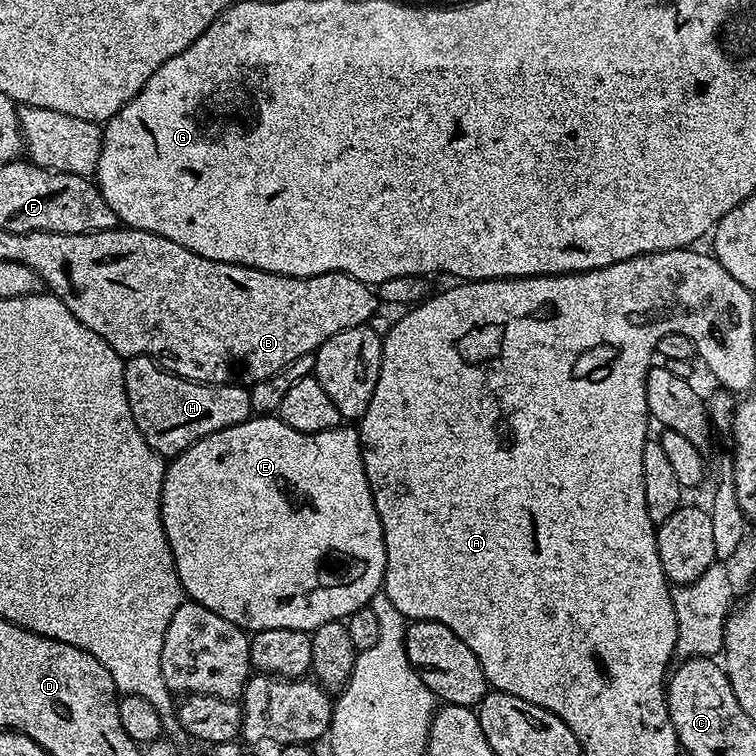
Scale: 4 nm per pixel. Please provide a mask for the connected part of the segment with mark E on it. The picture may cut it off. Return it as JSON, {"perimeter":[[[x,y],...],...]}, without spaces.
{"perimeter":[[[253,415],[241,424],[223,428],[214,434],[206,434],[206,438],[194,442],[185,452],[180,452],[167,461],[160,491],[160,517],[164,533],[170,542],[170,550],[174,554],[174,566],[178,570],[185,597],[195,604],[206,606],[206,610],[214,610],[214,614],[222,614],[226,622],[234,622],[234,626],[249,634],[262,630],[302,630],[311,634],[318,626],[326,626],[326,622],[347,621],[359,608],[371,605],[372,599],[381,591],[384,583],[384,531],[378,518],[378,510],[374,506],[370,482],[366,478],[360,433],[352,426],[306,434],[286,426],[279,415]]]}

